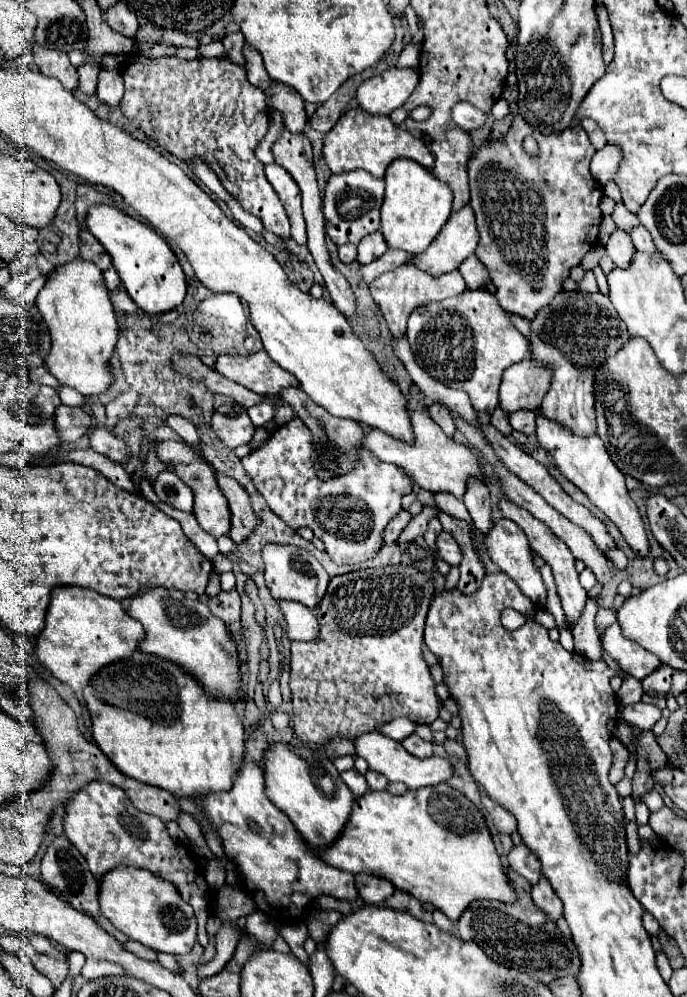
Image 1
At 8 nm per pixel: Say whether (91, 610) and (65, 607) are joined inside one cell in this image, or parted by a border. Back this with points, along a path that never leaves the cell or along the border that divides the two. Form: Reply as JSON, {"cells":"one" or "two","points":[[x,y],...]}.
{"cells":"one","points":[[78,610]]}

